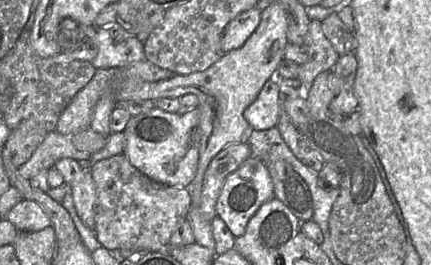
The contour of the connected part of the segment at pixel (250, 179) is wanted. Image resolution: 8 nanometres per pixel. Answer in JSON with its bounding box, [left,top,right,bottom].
[216,157,274,237]

